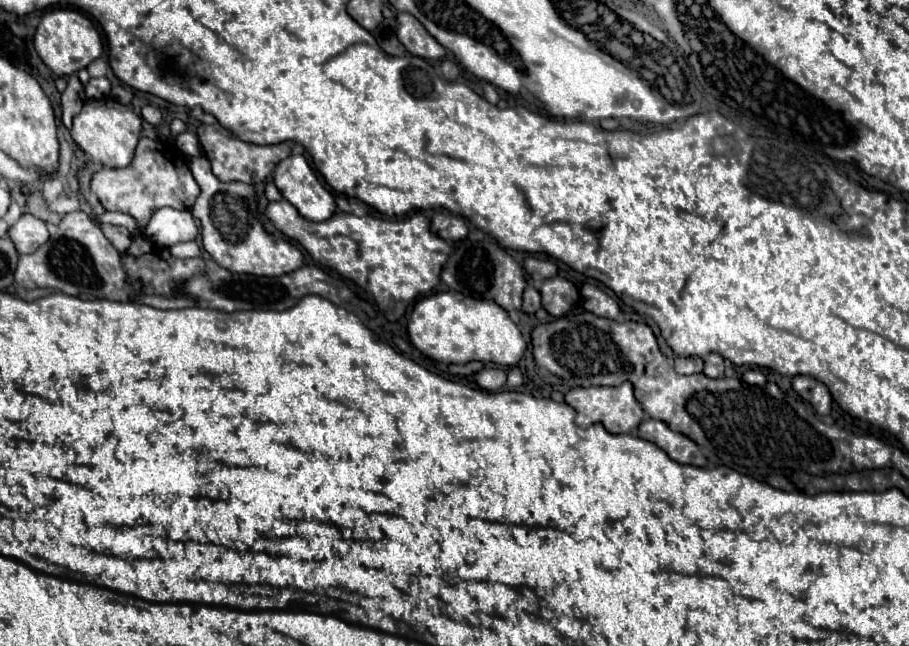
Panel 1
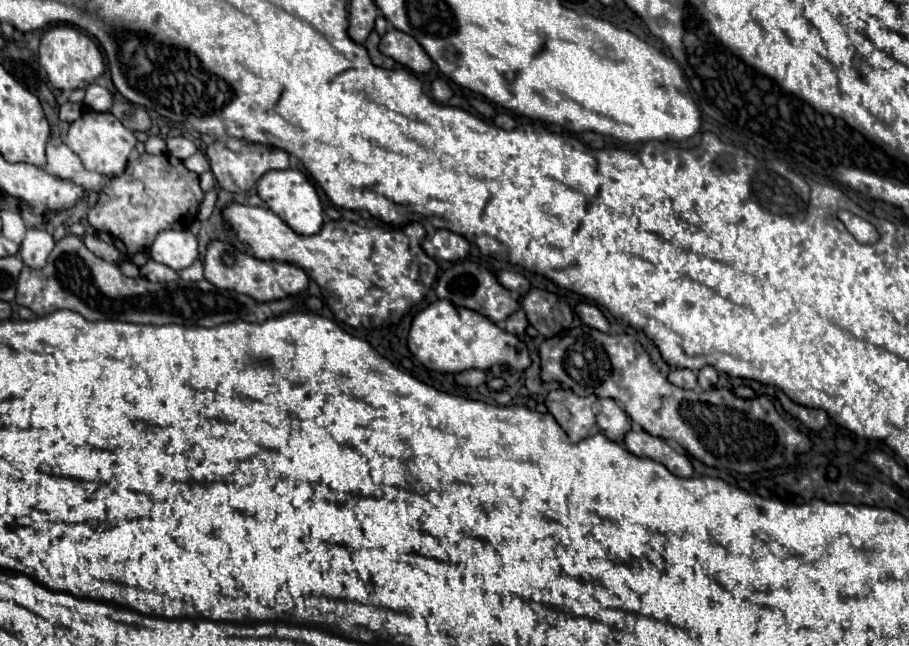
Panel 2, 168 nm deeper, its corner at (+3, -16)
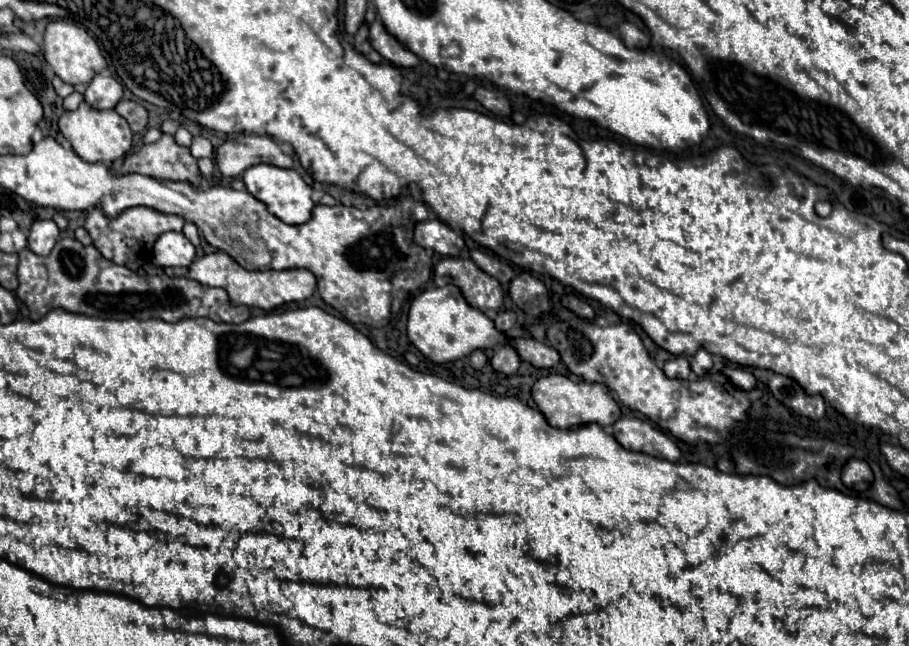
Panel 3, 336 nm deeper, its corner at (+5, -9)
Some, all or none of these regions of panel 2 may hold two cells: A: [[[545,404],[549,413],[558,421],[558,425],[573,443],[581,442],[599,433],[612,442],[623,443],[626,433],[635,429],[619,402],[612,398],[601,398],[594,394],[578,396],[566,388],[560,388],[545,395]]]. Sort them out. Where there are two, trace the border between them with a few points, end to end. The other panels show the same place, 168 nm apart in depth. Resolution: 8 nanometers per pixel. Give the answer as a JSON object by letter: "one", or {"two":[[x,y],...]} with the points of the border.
{"A":"one"}

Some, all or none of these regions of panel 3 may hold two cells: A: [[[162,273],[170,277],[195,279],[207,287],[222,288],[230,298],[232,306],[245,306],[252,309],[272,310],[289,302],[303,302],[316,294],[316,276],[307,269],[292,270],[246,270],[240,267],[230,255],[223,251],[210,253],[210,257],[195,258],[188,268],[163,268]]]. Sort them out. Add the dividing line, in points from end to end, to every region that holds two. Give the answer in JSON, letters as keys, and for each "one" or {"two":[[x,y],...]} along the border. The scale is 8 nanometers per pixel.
{"A":"one"}

